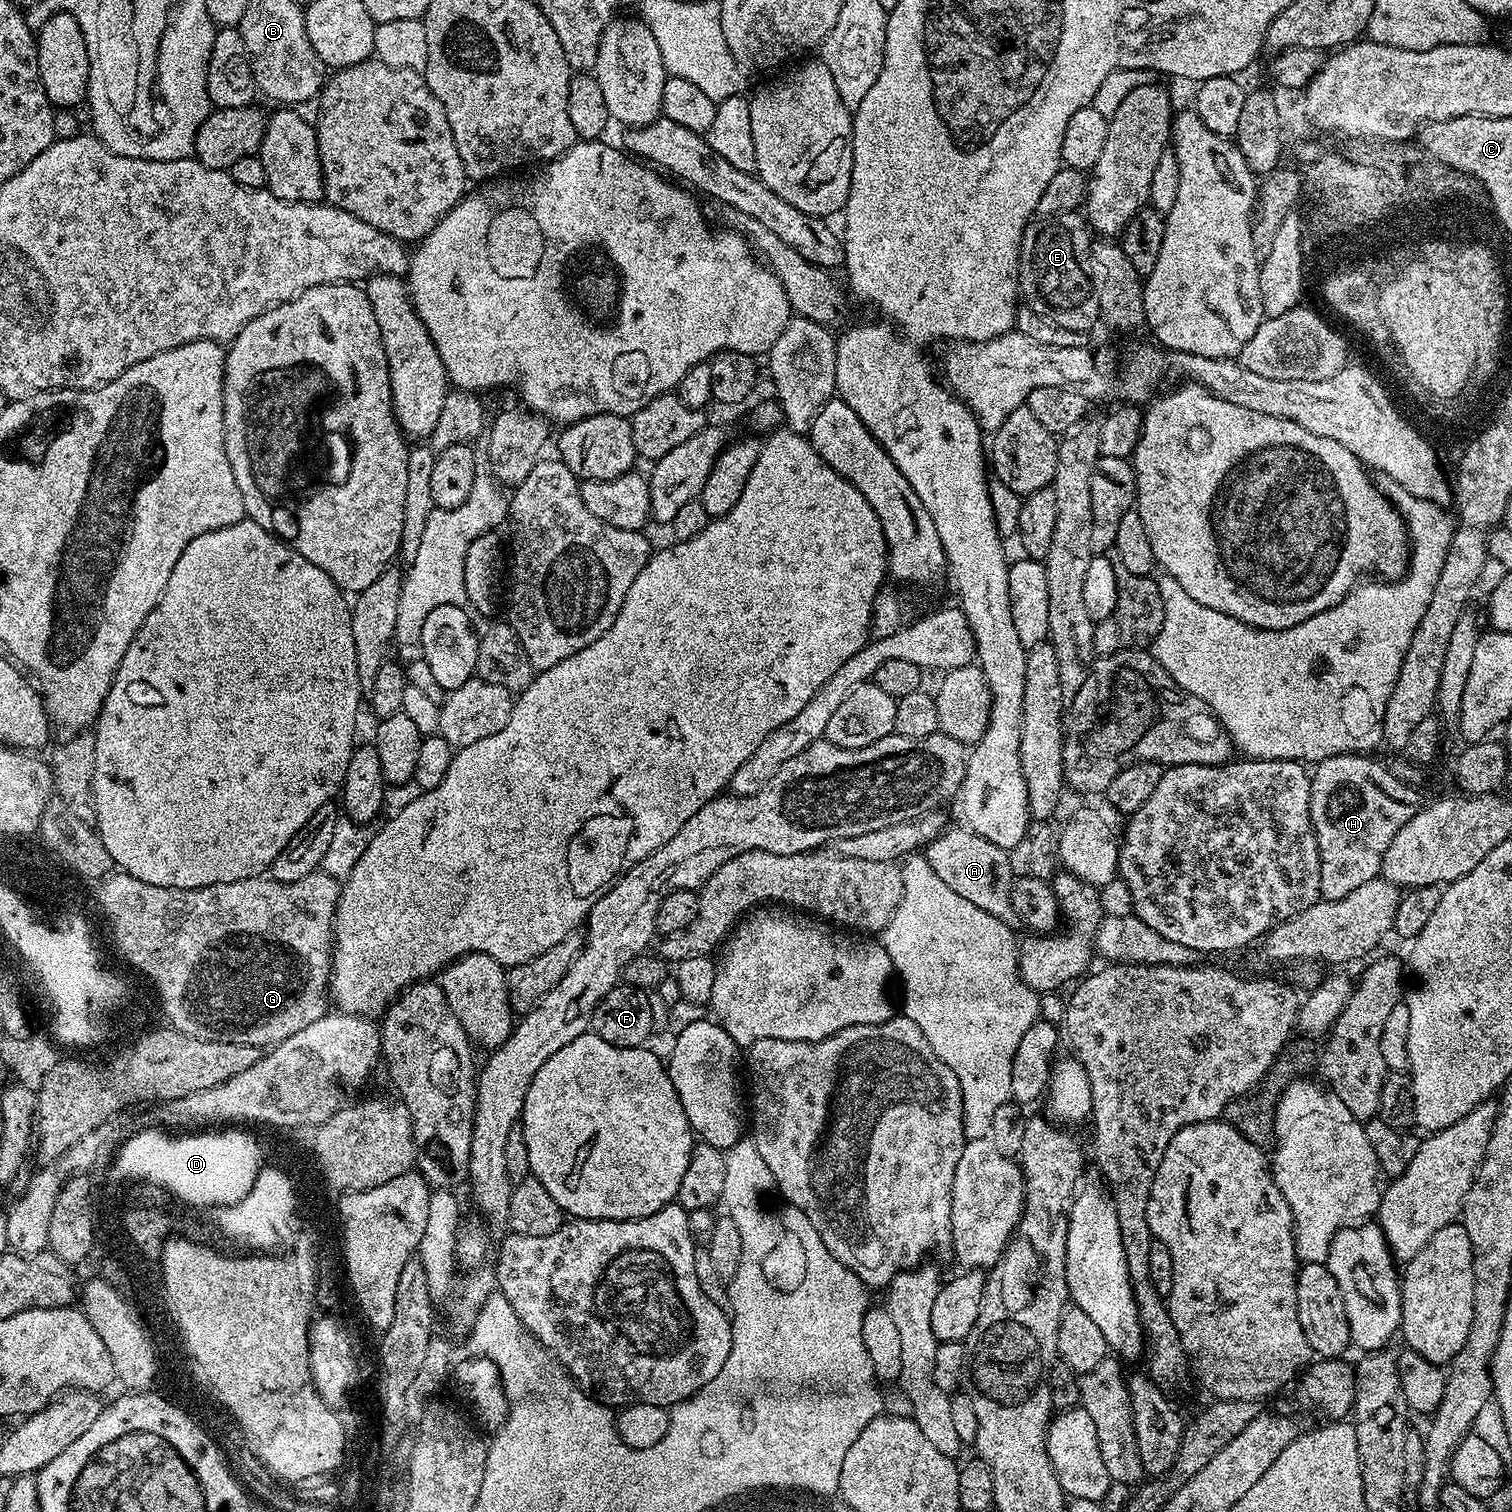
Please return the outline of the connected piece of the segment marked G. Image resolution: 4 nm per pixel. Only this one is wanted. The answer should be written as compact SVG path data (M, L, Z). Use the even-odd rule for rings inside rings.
M113 871L99 881L100 889L96 892L96 900L100 903L100 912L108 919L112 927L112 940L124 960L132 968L137 968L150 983L156 987L160 995L160 1008L169 1025L176 1031L186 1034L195 1040L206 1042L222 1042L238 1044L241 1049L264 1048L275 1046L284 1040L306 1030L312 1022L318 1022L330 1012L330 993L328 978L332 975L332 923L336 920L336 904L340 901L340 884L324 871L311 872L306 878L298 878L298 882L278 882L267 875L246 878L238 882L211 884L208 888L163 888L150 886L150 882L142 882L131 876L129 872Z

